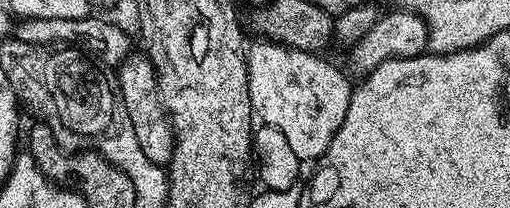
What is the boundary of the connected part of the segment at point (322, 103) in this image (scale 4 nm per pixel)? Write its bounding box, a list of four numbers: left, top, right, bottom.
[245,39,353,163]

